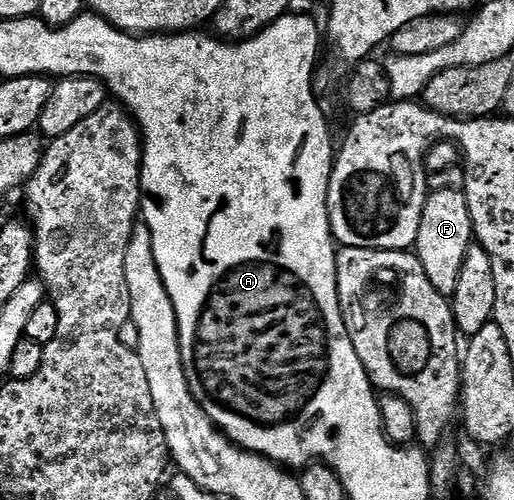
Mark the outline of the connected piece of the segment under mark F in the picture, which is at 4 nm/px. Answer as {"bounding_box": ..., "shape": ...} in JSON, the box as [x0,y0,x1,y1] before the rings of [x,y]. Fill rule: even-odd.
{"bounding_box":[415,190,475,296],"shape":[[[465,190],[435,191],[426,197],[423,204],[423,216],[419,220],[419,232],[415,243],[417,259],[423,264],[423,272],[431,284],[440,294],[451,296],[455,292],[455,284],[459,284],[459,268],[463,268],[463,256],[467,256],[467,248],[474,245],[475,235],[473,232],[473,214],[465,199]]]}

